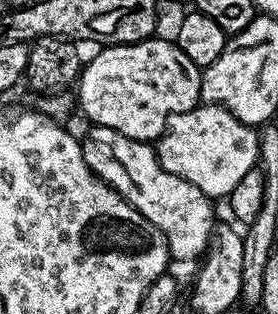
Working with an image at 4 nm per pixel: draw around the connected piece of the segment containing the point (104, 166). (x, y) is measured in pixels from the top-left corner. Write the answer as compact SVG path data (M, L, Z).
M91 126L89 130L86 139L84 135L81 140L81 145L84 161L92 169L92 173L104 180L117 195L127 199L152 226L160 229L160 233L166 239L170 254L175 260L194 258L197 260L209 248L210 237L216 226L214 207L210 204L213 203L211 196L196 189L196 185L192 185L188 180L168 173L168 169L160 165L157 150L150 143L140 143L136 139L129 139L124 137L124 133L116 133L116 129L107 127Z

